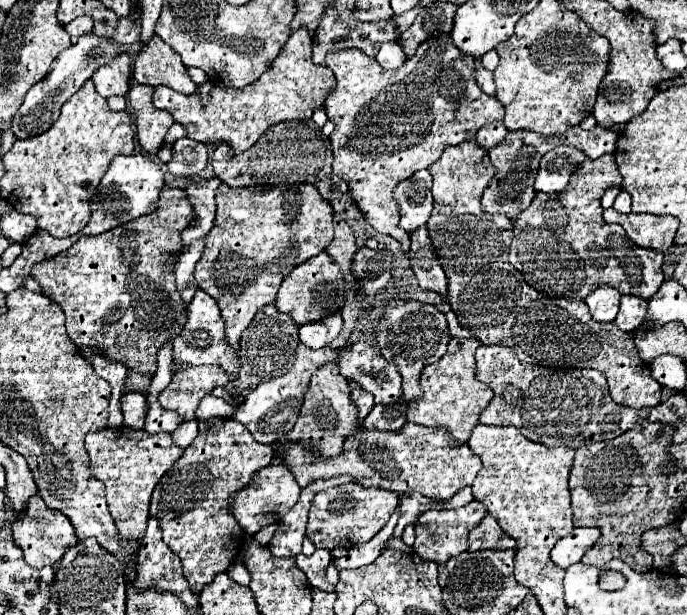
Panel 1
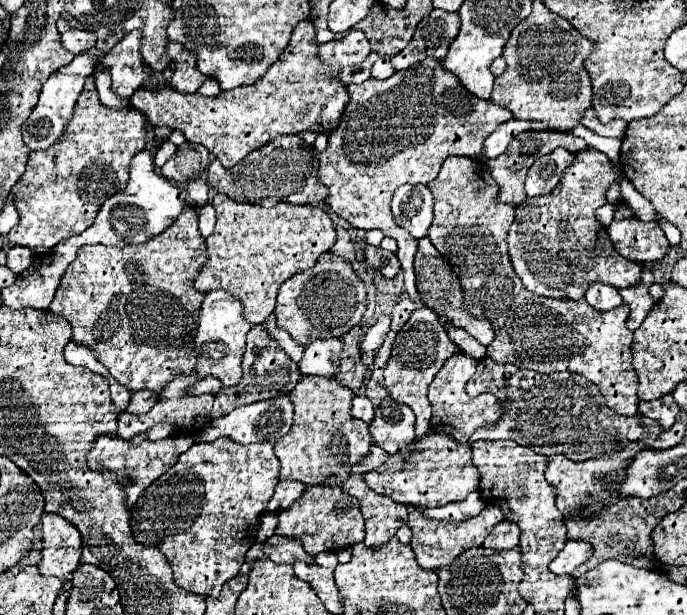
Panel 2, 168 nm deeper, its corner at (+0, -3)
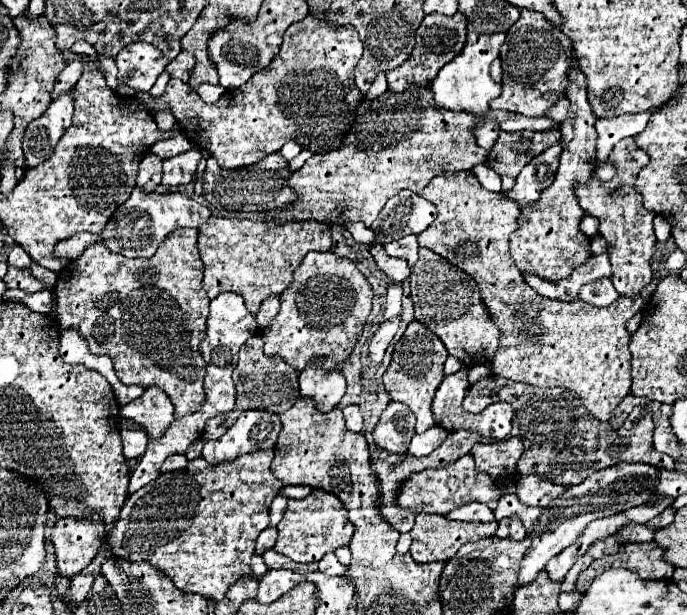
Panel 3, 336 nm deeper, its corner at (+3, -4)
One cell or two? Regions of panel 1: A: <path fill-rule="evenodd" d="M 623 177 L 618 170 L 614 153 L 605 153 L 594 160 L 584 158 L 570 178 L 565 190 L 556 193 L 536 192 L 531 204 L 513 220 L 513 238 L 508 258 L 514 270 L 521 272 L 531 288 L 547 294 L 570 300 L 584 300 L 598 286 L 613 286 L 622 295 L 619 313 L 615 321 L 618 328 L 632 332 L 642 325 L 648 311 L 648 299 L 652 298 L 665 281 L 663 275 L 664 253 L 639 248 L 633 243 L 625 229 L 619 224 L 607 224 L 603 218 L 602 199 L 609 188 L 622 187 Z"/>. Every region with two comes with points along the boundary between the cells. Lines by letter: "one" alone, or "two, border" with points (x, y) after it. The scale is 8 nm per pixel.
A: two, border (622, 295), (640, 295), (647, 299)

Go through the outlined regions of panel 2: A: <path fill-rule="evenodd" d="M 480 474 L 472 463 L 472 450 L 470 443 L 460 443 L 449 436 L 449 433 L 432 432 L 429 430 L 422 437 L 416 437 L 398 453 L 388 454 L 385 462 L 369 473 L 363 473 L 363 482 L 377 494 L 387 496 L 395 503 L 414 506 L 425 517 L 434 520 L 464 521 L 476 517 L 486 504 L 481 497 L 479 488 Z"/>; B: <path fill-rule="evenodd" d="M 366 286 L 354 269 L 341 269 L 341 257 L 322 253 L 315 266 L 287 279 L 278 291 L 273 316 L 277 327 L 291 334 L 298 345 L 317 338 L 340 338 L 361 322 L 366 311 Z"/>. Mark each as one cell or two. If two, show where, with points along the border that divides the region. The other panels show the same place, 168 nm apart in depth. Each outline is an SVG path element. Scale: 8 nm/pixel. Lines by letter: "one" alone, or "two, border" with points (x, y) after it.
A: two, border (477, 490), (472, 490), (464, 498), (457, 501), (434, 507), (420, 505), (416, 508)
B: one

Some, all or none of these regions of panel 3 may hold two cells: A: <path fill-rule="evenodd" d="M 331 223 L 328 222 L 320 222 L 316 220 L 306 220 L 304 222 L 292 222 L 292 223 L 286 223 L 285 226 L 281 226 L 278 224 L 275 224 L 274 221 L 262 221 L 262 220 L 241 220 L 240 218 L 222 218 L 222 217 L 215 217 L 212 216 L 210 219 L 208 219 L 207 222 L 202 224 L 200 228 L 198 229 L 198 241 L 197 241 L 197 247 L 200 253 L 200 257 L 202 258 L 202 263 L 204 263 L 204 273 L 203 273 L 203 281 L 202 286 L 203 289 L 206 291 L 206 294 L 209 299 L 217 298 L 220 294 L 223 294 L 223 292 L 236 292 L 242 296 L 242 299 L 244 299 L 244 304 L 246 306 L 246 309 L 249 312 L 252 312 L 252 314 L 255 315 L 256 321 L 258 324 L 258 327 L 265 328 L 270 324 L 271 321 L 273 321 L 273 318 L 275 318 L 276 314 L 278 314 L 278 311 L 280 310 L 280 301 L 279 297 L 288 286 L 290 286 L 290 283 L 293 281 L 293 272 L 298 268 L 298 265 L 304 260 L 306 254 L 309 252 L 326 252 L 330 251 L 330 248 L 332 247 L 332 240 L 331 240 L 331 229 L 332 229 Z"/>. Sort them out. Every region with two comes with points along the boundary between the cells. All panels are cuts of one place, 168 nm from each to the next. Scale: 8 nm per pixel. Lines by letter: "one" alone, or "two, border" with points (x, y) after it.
A: two, border (279, 296), (273, 294), (267, 297), (254, 314)

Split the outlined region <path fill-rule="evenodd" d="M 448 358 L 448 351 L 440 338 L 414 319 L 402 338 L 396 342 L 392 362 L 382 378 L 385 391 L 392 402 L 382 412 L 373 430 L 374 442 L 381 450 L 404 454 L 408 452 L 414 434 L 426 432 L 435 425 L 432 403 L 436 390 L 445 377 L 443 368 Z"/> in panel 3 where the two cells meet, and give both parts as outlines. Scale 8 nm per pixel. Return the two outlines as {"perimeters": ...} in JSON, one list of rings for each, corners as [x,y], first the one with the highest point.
{"perimeters":[[[[415,319],[394,346],[392,362],[388,370],[385,370],[382,381],[392,401],[401,402],[414,413],[417,419],[415,431],[418,434],[435,425],[432,403],[436,390],[445,377],[443,368],[448,358],[448,351],[440,338]]],[[[392,401],[387,406],[373,430],[374,442],[381,450],[404,454],[408,452],[410,441],[416,434],[417,419],[401,402]]]]}

